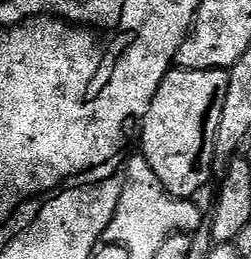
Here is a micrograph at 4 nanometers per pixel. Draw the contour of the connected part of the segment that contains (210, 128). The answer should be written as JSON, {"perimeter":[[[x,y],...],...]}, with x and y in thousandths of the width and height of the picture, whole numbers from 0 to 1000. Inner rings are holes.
{"perimeter":[[[685,263],[625,340],[594,402],[594,432],[562,475],[570,568],[562,591],[625,695],[697,764],[773,768],[777,745],[841,687],[857,618],[857,529],[865,479],[880,479],[880,432],[912,340],[916,282],[904,270],[733,270]]]}

